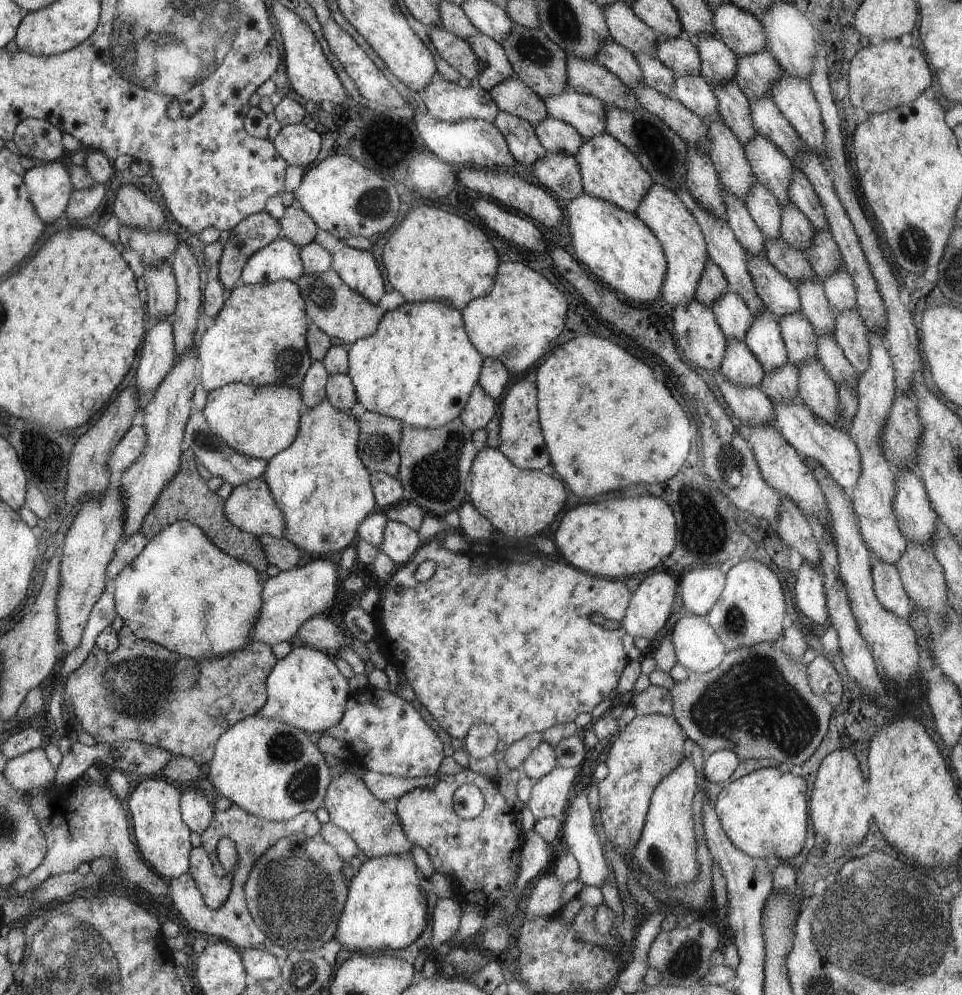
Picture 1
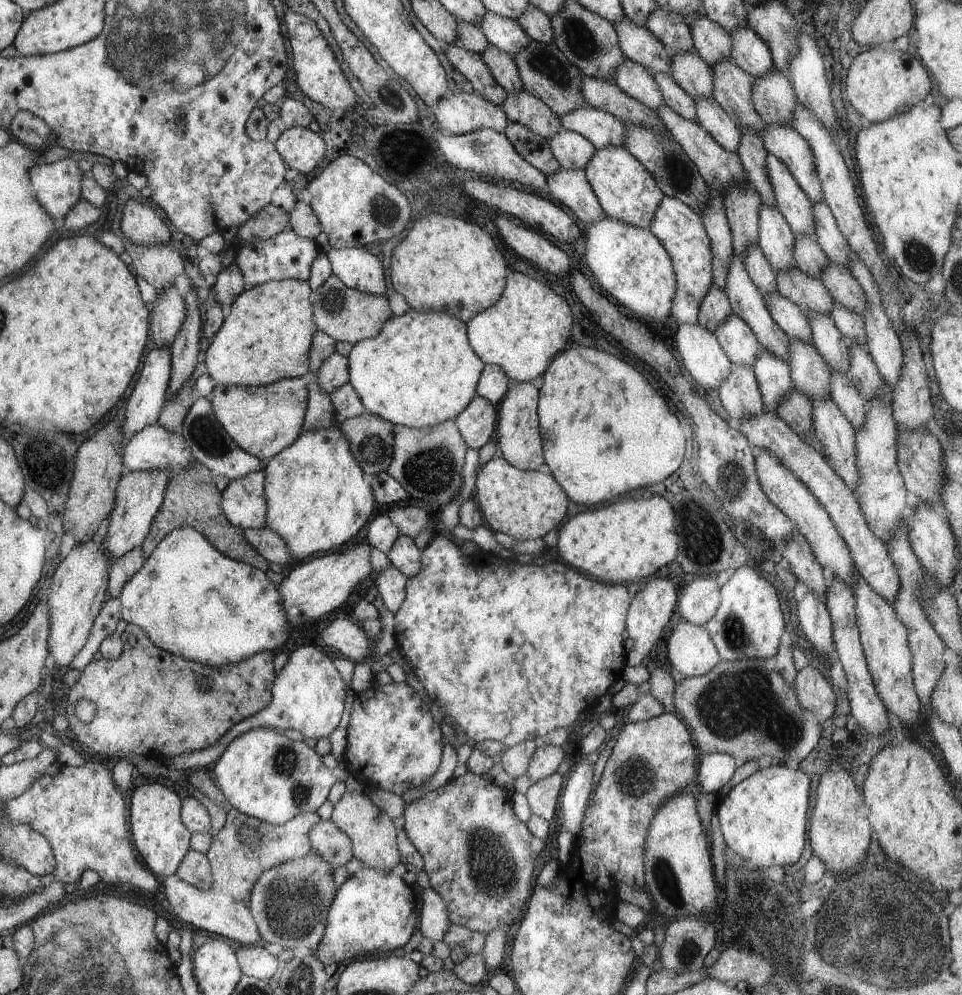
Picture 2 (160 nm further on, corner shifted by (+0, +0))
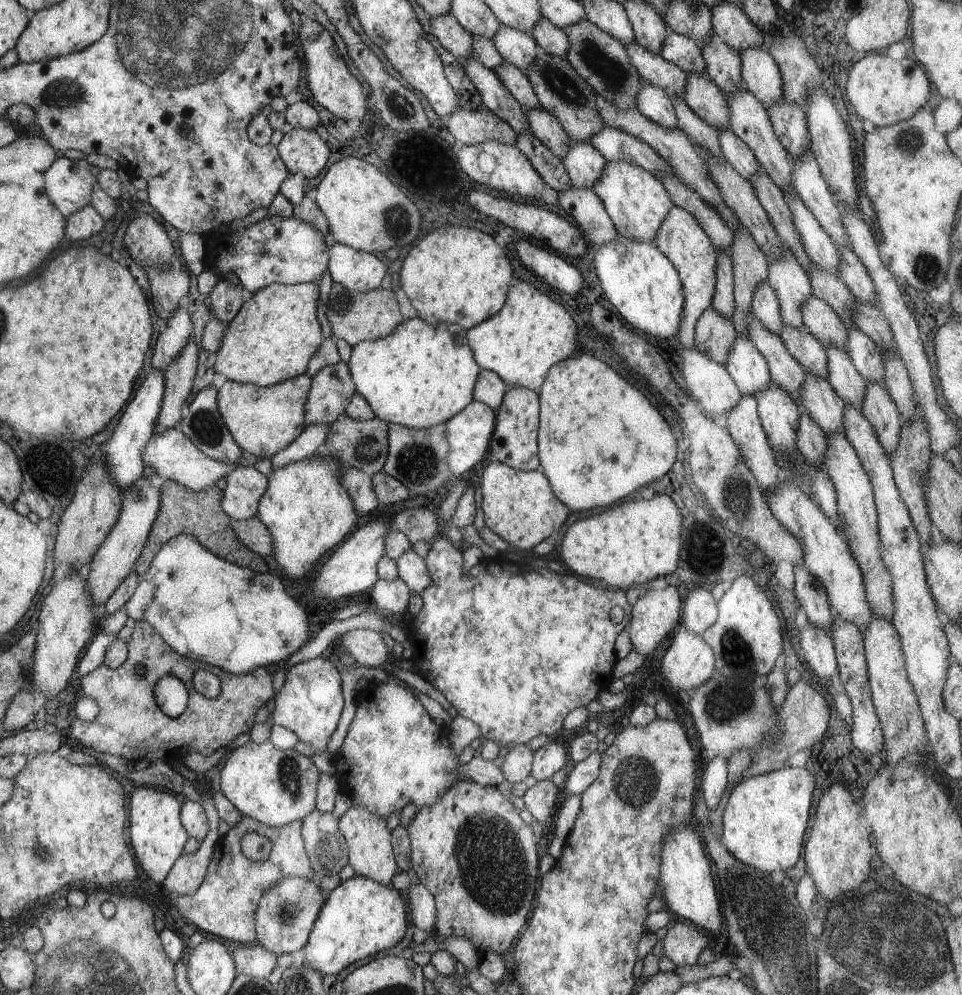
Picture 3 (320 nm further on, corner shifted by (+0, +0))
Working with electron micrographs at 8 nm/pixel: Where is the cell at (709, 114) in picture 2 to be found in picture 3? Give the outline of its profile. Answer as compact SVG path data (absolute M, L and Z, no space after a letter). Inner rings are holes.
M730 128L716 130L716 132L718 132L718 144L722 148L723 158L732 164L732 168L742 178L746 178L750 182L752 176L760 170L760 164L754 157L752 150Z

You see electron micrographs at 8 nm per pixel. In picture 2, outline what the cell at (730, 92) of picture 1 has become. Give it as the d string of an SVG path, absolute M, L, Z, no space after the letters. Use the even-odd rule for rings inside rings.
M742 128L742 138L737 150L747 180L760 195L766 207L776 207L775 190L769 179L766 159L769 153L763 143L762 136L752 129Z

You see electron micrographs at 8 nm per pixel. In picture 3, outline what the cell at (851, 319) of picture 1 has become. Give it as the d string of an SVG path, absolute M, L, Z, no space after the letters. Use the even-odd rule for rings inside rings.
M866 382L866 394L862 398L861 412L872 424L885 455L890 457L890 454L898 448L902 423L898 408L884 384Z

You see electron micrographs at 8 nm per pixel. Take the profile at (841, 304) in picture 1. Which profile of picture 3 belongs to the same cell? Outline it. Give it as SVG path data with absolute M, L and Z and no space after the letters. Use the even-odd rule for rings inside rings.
M857 327L848 328L848 344L846 351L852 358L856 371L865 382L884 383L884 364L881 350L872 338L861 332Z

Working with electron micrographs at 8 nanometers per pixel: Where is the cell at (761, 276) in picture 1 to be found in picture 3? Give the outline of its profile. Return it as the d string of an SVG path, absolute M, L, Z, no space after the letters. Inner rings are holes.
M782 324L780 328L780 335L782 341L788 352L795 359L802 368L816 374L816 376L822 376L822 378L828 377L828 364L824 345L814 338L805 327L794 328L794 326L786 326Z

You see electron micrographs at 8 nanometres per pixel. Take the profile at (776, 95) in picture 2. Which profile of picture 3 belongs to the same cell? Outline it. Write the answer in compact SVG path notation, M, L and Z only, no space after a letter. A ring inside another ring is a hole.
M781 101L766 108L774 133L789 157L802 158L810 150L805 108Z

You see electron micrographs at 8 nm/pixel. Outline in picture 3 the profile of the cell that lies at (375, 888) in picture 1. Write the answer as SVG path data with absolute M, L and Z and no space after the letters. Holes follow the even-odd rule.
M354 875L329 892L304 947L303 965L322 976L338 976L344 968L382 950L394 948L408 930L406 904L399 892L375 880Z

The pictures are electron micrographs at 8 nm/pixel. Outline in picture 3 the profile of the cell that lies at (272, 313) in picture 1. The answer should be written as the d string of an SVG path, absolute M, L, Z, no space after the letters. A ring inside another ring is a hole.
M274 283L256 291L226 326L220 348L211 358L210 365L215 372L224 374L230 381L259 387L277 385L303 375L324 342L318 318L319 298L319 286L314 283Z

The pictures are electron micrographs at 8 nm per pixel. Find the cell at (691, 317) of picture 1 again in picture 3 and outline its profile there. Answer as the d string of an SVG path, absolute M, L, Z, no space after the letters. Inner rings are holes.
M682 348L682 378L686 382L688 388L687 394L690 400L697 403L698 409L705 413L709 418L714 421L725 424L726 414L738 404L740 400L740 392L736 387L736 382L730 376L730 372L726 370L726 366L714 362L712 358L708 358L706 354L698 352L698 348Z

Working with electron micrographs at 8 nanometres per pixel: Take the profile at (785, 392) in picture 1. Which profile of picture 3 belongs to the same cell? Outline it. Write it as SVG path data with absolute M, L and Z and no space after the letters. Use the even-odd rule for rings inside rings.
M803 409L798 422L798 438L796 448L799 454L806 458L805 462L815 469L824 468L826 456L826 435L824 430L810 418Z

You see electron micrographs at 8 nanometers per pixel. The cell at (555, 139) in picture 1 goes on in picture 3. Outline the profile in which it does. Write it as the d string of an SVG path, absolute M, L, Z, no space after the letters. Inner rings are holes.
M572 142L568 154L563 159L571 186L590 188L602 176L607 161L604 156L589 142Z

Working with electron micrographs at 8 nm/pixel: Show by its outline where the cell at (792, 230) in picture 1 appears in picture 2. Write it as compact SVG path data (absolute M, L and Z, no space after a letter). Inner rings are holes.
M812 235L795 237L794 258L795 266L812 278L820 279L829 265L829 258Z

